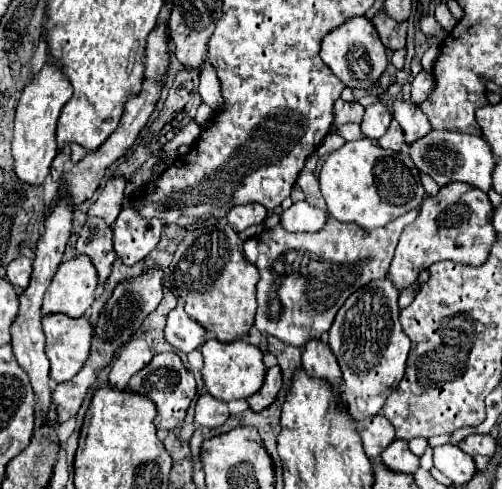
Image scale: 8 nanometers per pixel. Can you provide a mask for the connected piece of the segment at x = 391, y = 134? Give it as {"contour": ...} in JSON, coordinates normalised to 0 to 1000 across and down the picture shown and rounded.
{"contour":[[[781,243],[773,268],[753,288],[753,297],[765,305],[781,305],[781,309],[797,309],[805,301],[805,272],[801,272],[801,260],[789,252],[789,243]]]}

